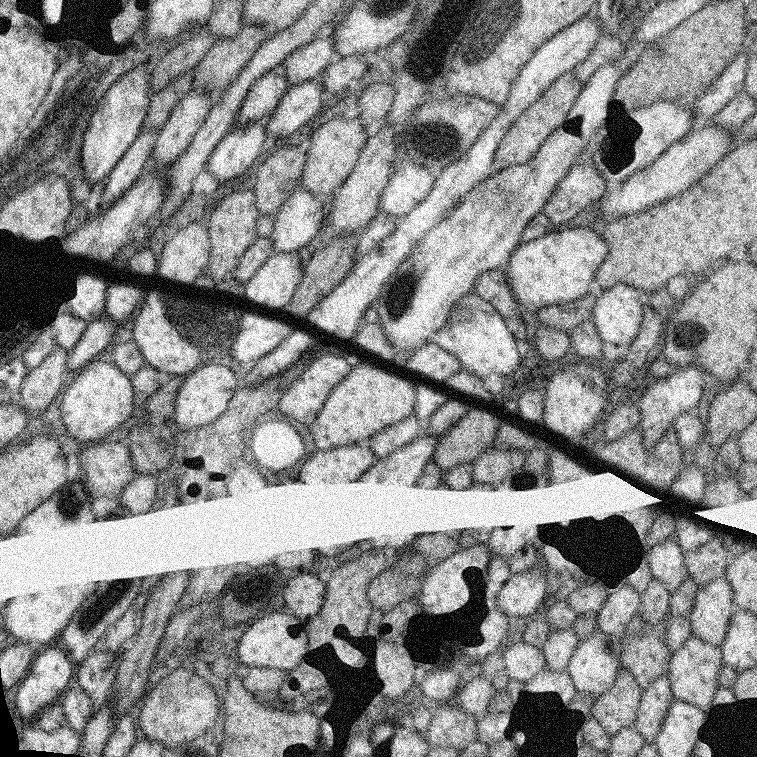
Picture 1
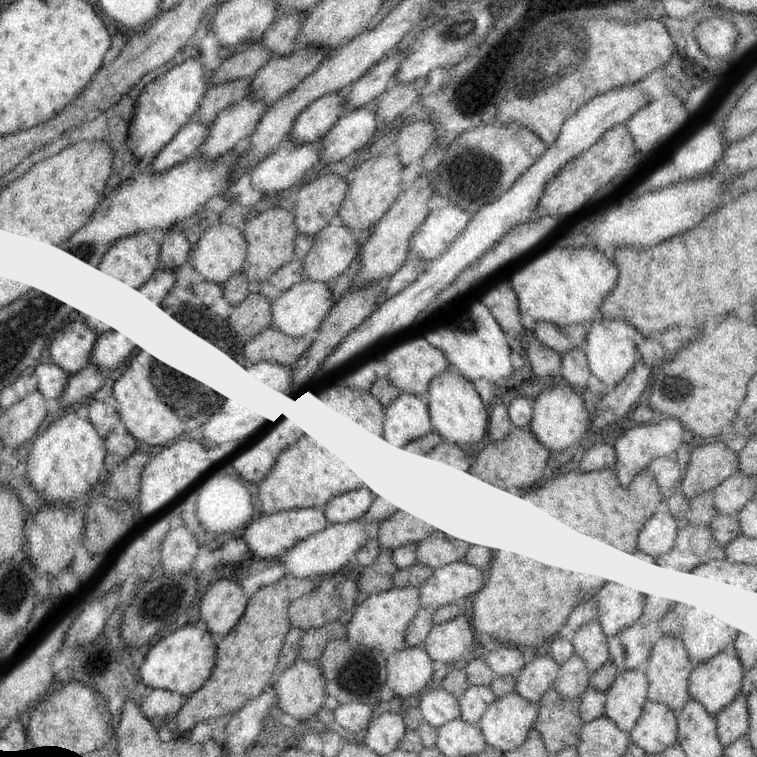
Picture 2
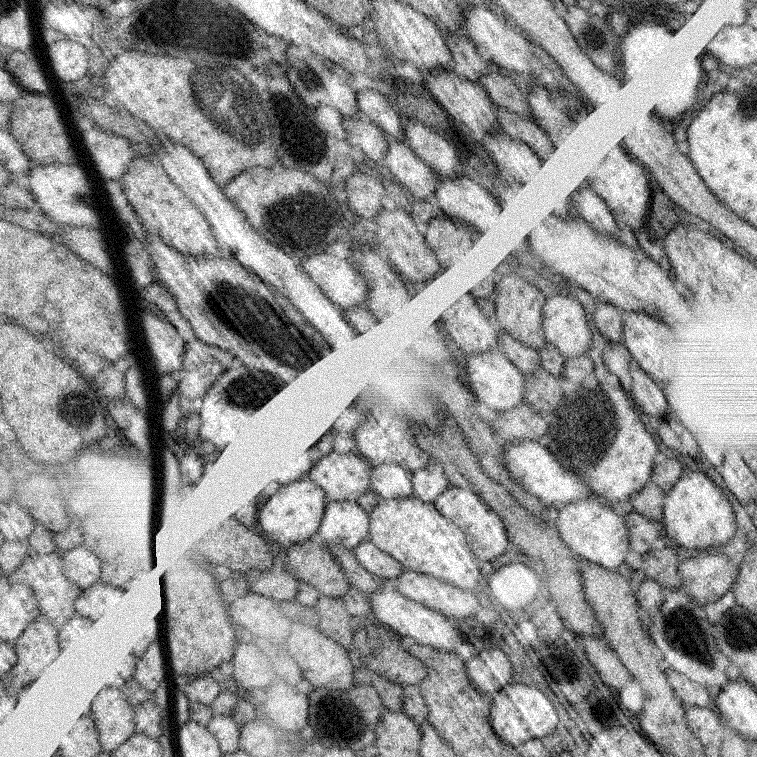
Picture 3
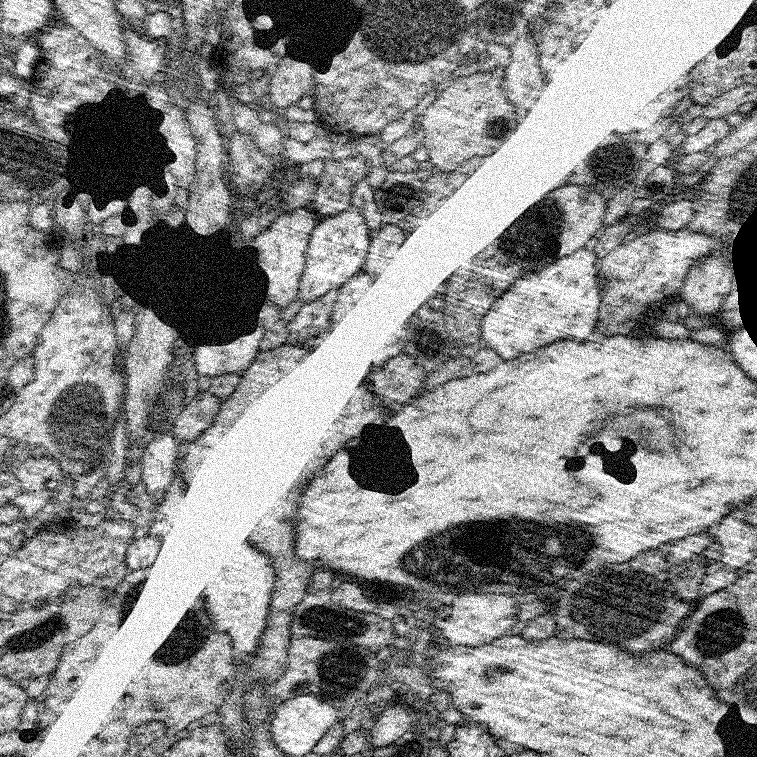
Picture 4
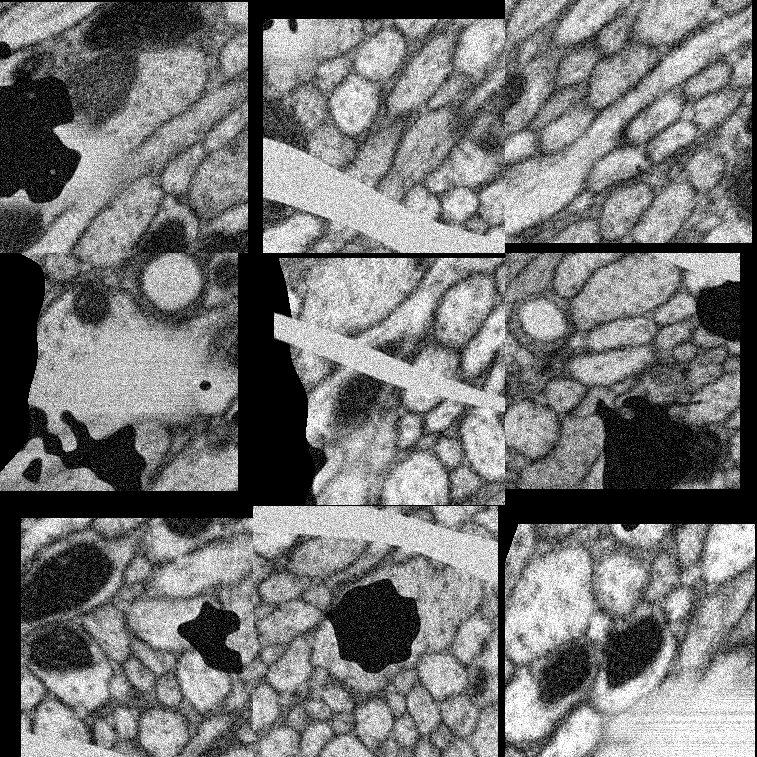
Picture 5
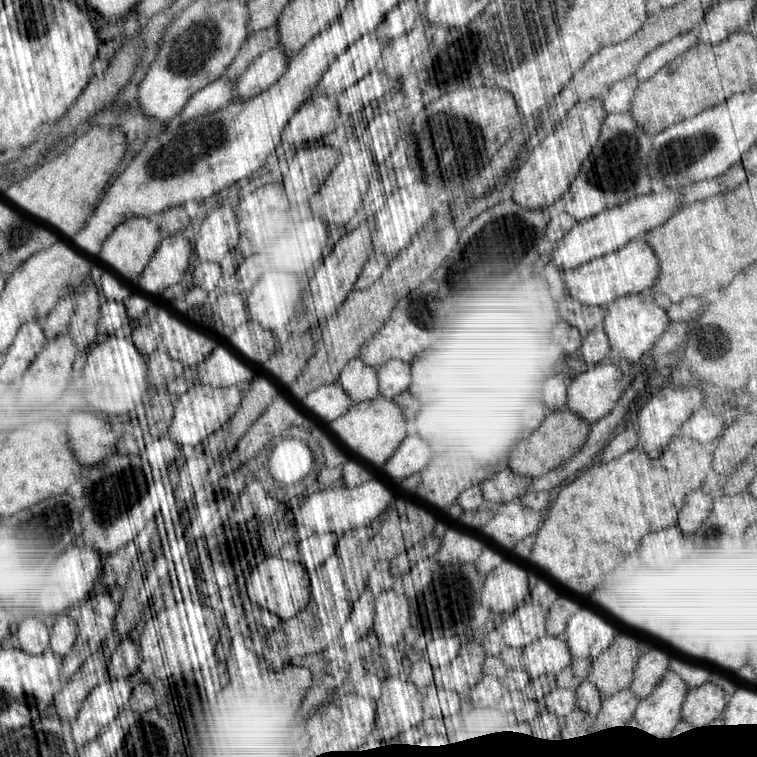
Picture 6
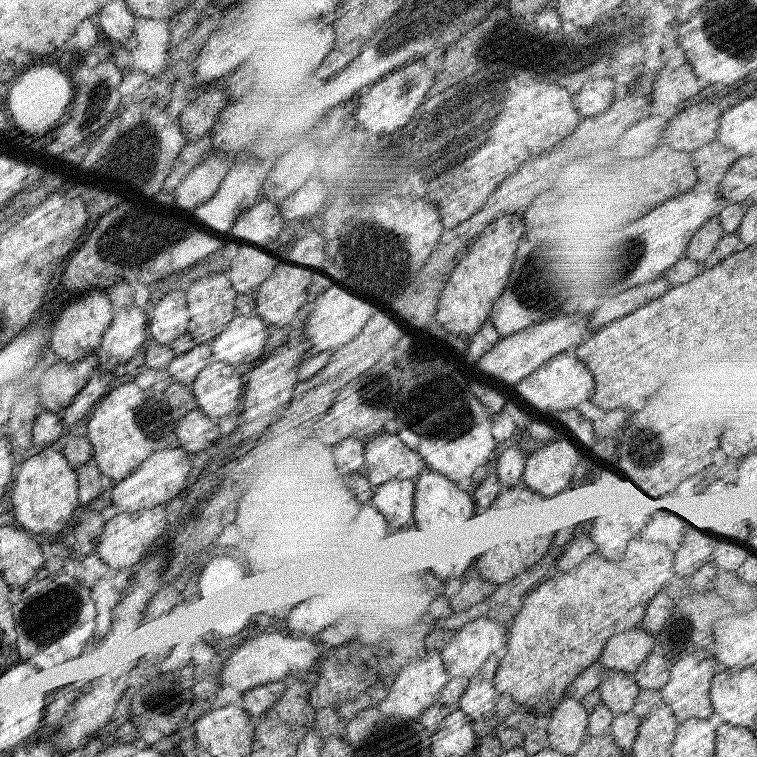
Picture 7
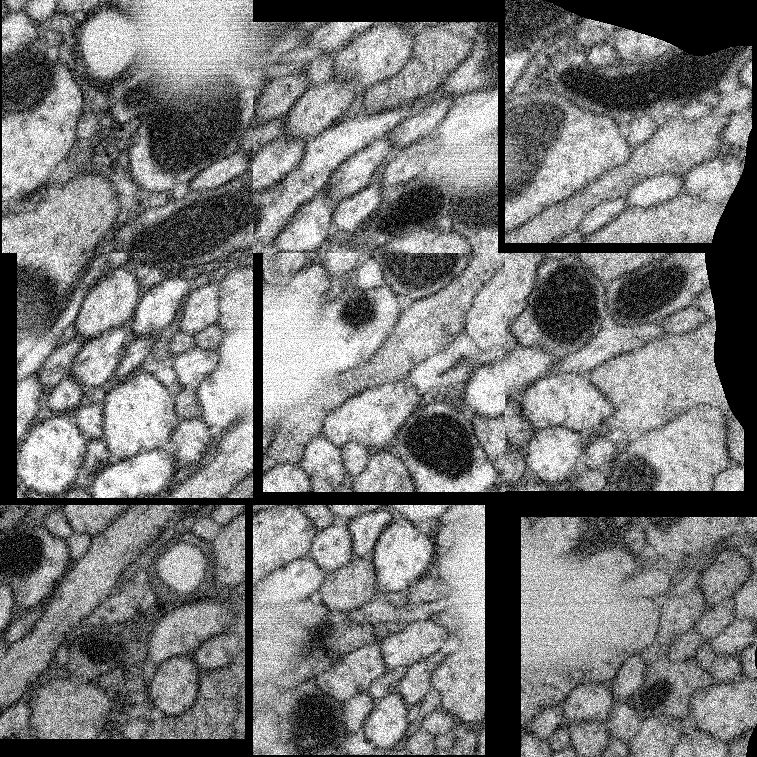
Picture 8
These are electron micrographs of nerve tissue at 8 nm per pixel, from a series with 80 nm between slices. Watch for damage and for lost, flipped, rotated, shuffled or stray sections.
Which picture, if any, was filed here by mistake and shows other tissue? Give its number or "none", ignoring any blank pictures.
4

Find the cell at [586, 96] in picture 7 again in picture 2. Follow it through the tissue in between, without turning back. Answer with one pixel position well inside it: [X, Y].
[716, 37]

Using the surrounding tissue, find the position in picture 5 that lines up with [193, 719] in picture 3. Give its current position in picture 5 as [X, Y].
[349, 731]

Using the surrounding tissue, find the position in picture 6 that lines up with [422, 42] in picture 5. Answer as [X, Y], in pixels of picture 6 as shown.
[348, 220]

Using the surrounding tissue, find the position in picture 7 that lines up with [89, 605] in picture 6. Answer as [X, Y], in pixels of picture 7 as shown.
[31, 748]

